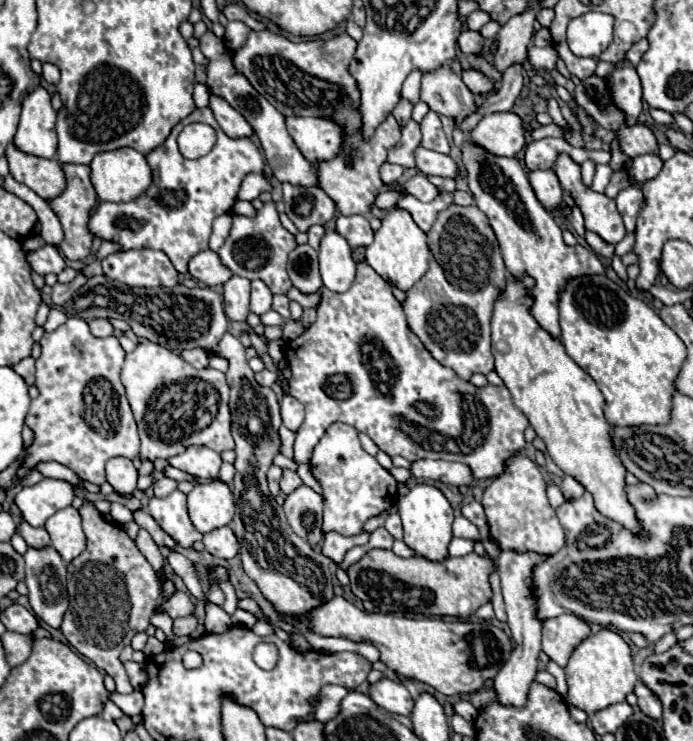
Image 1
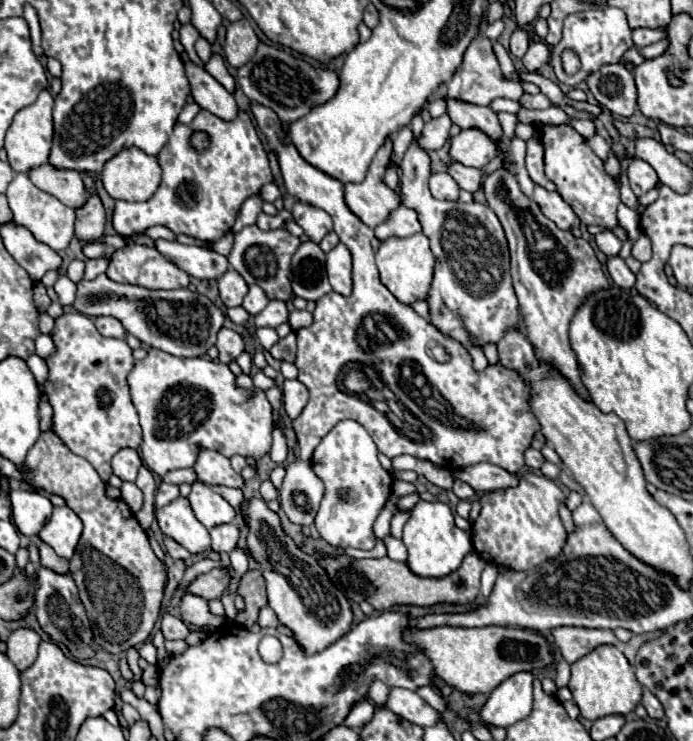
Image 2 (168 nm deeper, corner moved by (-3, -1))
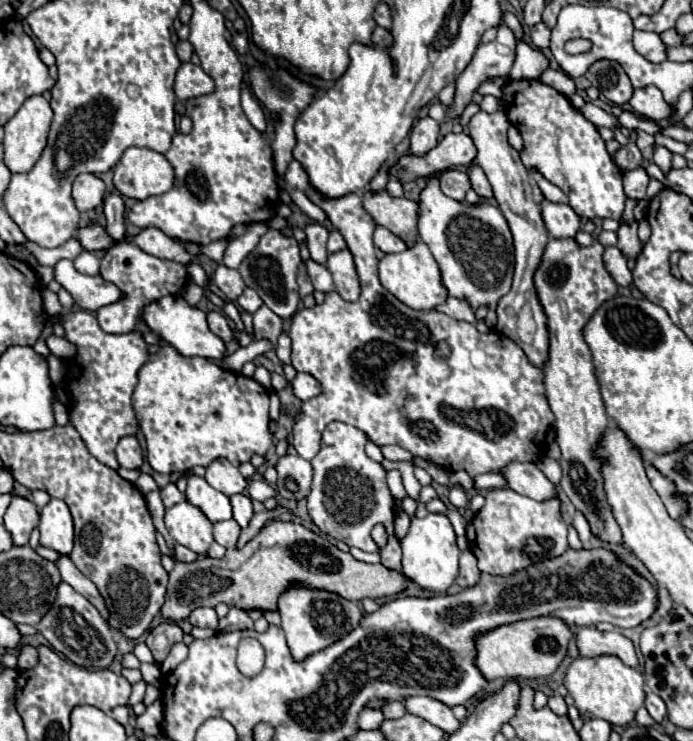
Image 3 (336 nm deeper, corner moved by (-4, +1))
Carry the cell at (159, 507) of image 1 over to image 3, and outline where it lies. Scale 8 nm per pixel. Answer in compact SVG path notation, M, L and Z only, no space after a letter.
M186 500L168 508L164 520L170 536L196 554L206 554L210 544L214 542L212 522L204 516L200 508Z

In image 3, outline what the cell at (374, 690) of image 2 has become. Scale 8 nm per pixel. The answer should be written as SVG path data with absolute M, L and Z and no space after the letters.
M384 702L382 714L386 718L400 718L400 716L406 714L406 710L404 710L404 704L402 702Z

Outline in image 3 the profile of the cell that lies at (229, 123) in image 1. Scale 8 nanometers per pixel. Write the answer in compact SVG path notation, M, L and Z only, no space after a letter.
M192 62L180 66L174 82L174 92L180 100L206 96L212 94L212 90L214 90L214 80L200 66L194 66Z

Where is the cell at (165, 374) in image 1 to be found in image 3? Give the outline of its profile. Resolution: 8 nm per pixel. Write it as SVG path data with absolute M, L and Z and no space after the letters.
M162 346L138 372L138 386L132 394L132 406L146 438L148 462L160 474L174 470L188 470L194 466L208 466L214 458L228 458L234 466L248 462L252 454L266 454L272 446L272 432L268 428L268 390L254 378L236 376L206 358L180 356L172 346Z

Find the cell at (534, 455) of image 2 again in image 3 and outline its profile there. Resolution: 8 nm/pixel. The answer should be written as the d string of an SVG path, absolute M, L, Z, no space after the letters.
M512 462L498 472L506 478L508 488L512 488L522 496L530 496L534 500L546 500L556 494L554 484L548 478L544 478L536 462Z

